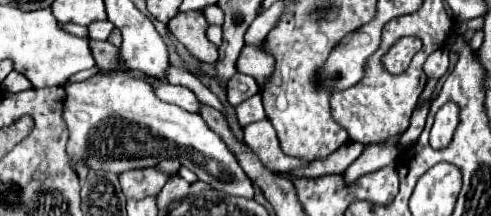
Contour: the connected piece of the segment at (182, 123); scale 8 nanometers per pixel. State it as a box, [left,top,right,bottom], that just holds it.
[63,70,253,198]

